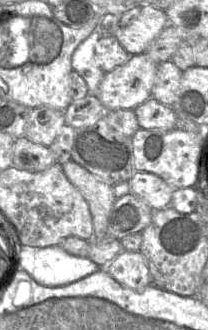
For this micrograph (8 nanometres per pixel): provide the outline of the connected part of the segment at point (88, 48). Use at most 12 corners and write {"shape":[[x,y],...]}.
{"shape":[[98,26],[74,51],[73,71],[97,96],[105,73],[95,57]]}

